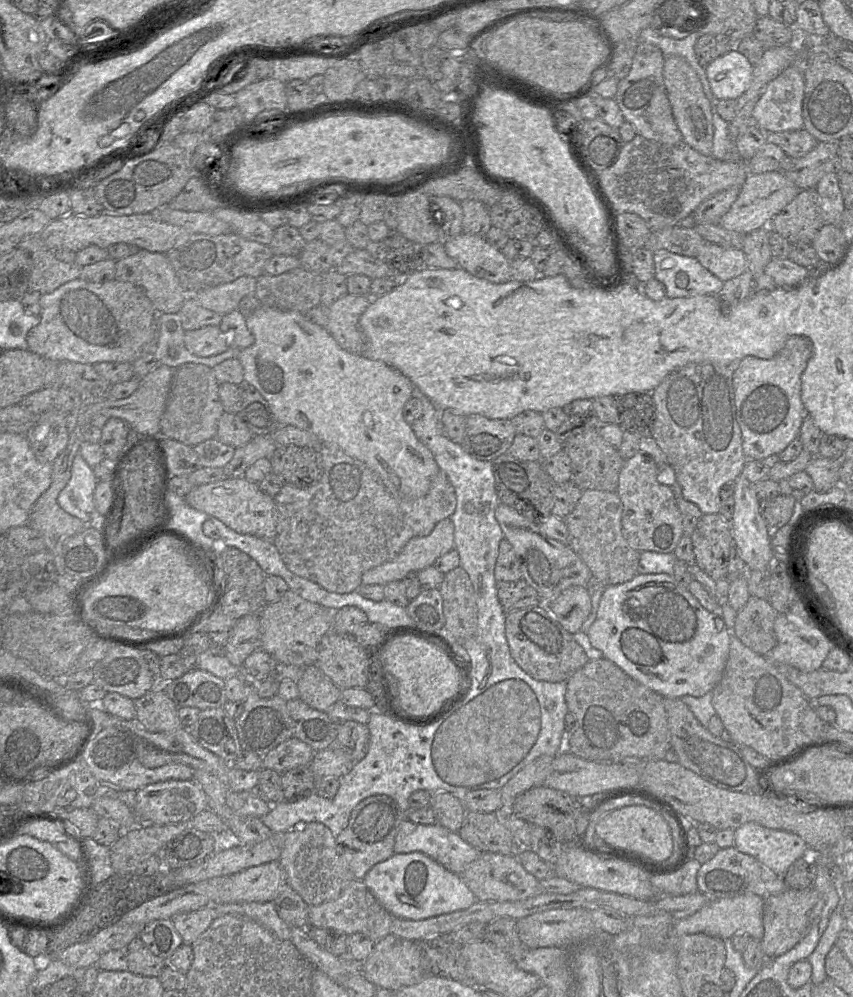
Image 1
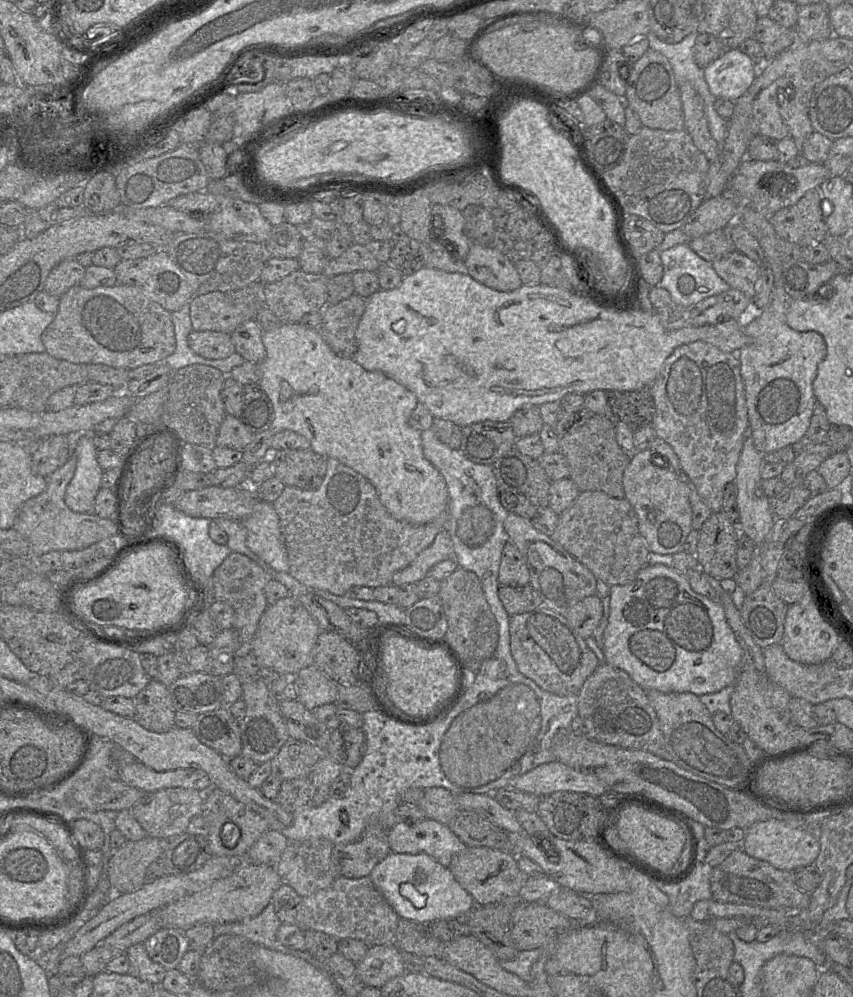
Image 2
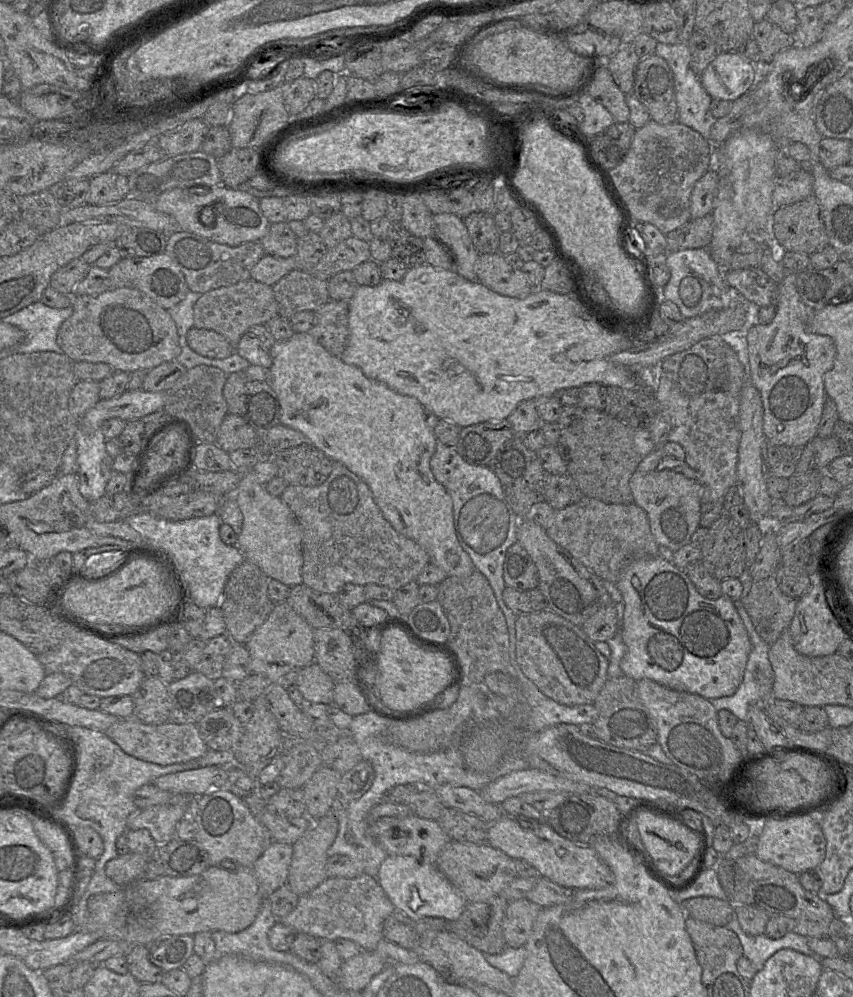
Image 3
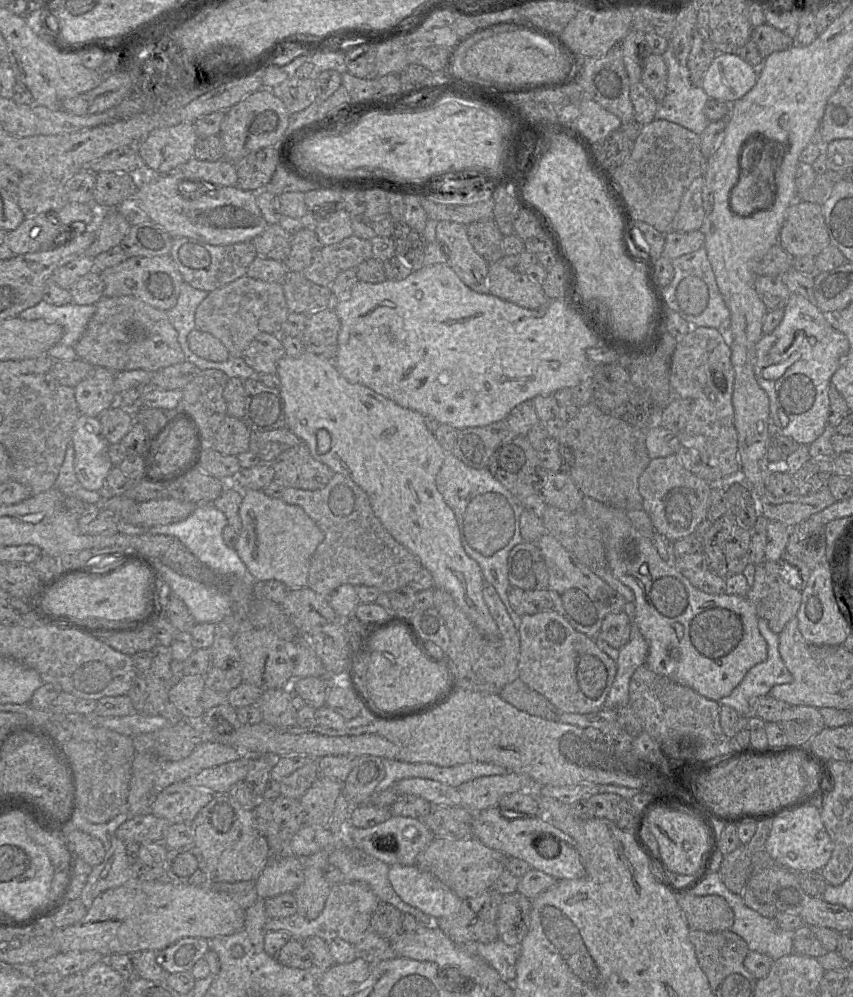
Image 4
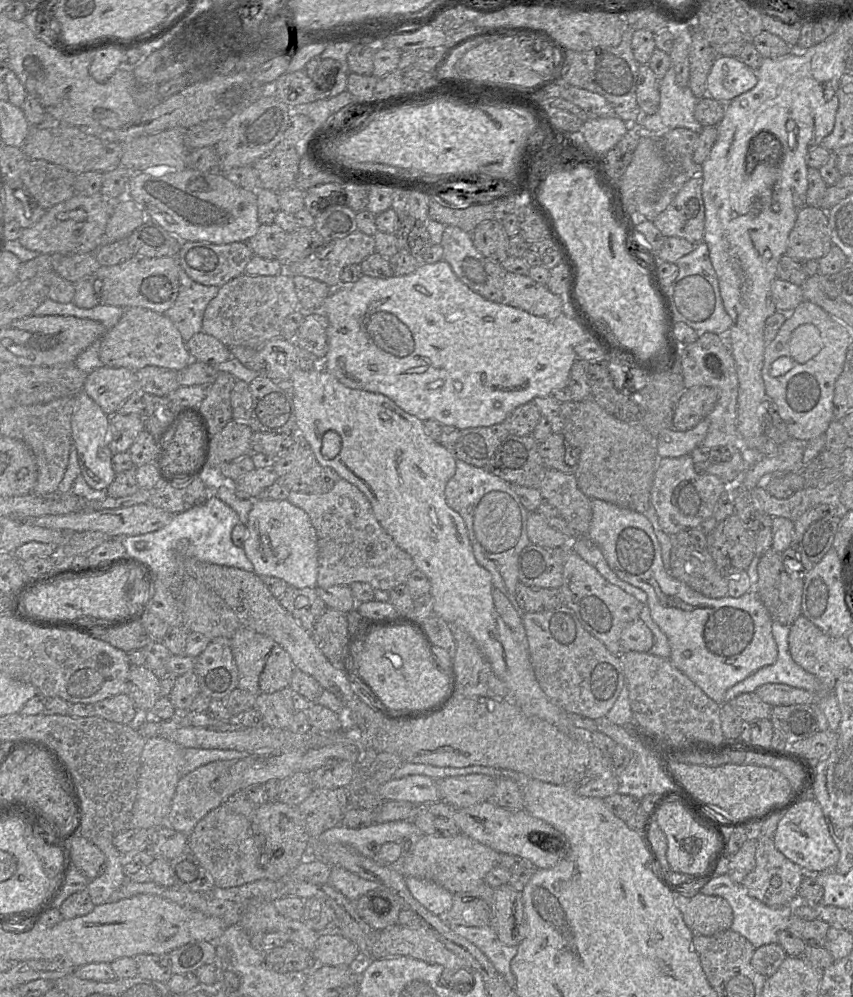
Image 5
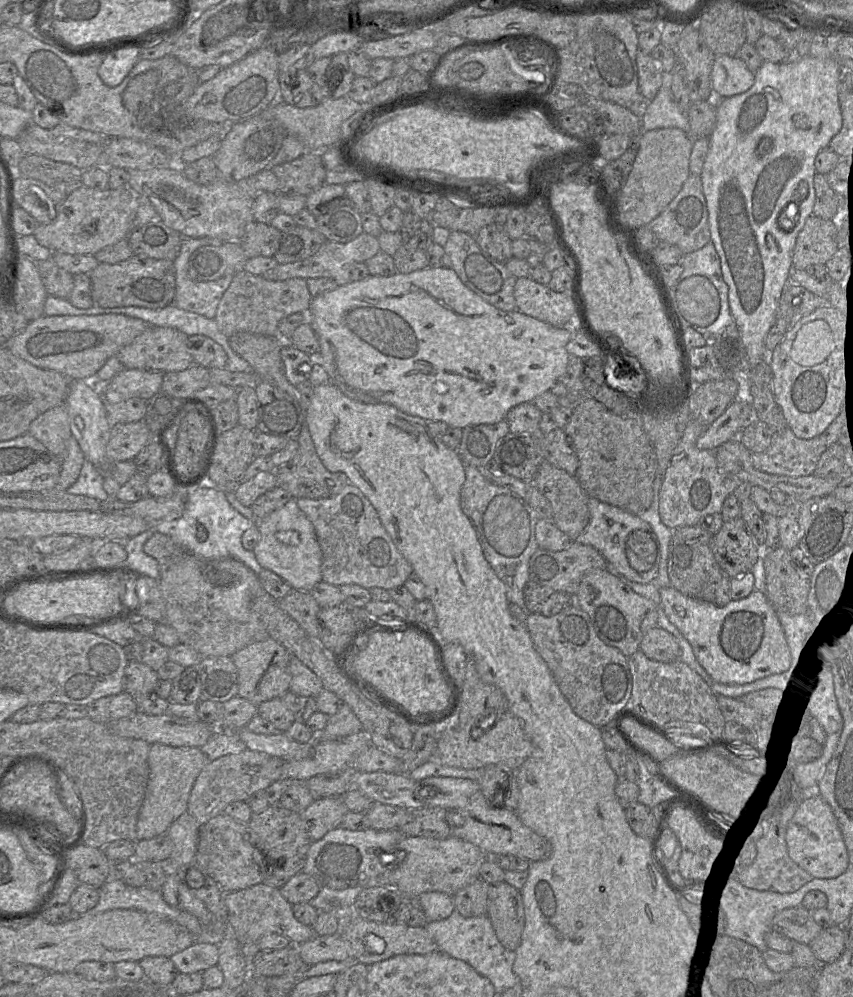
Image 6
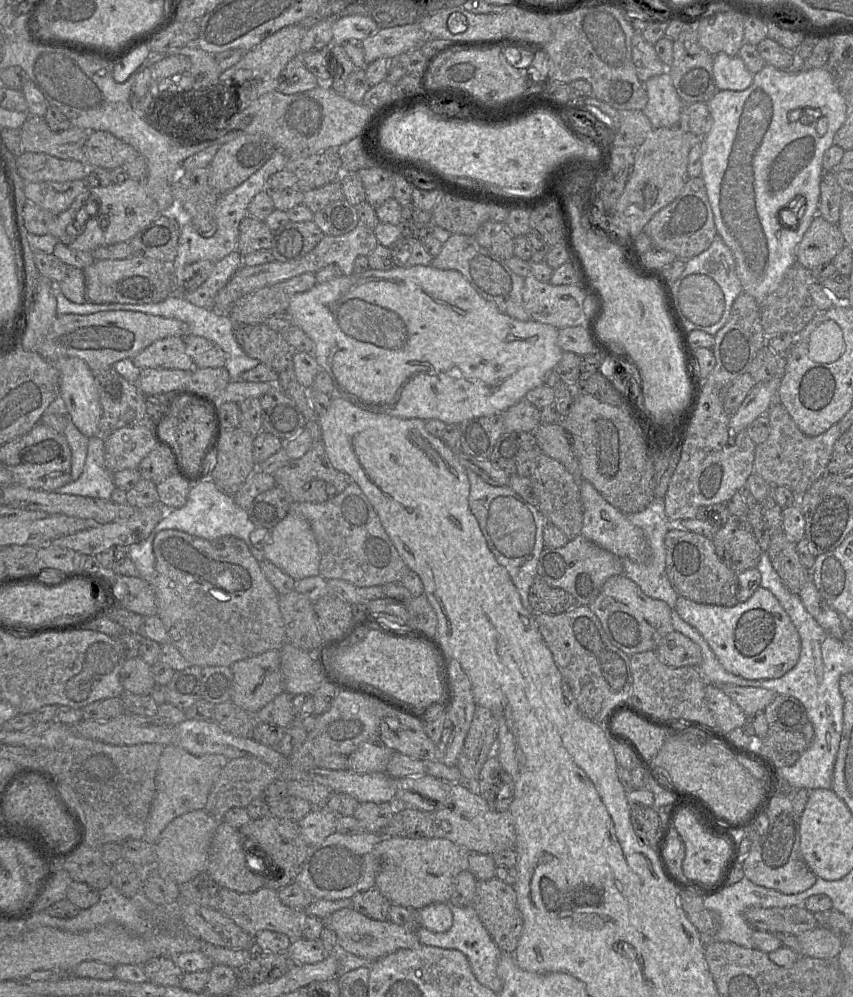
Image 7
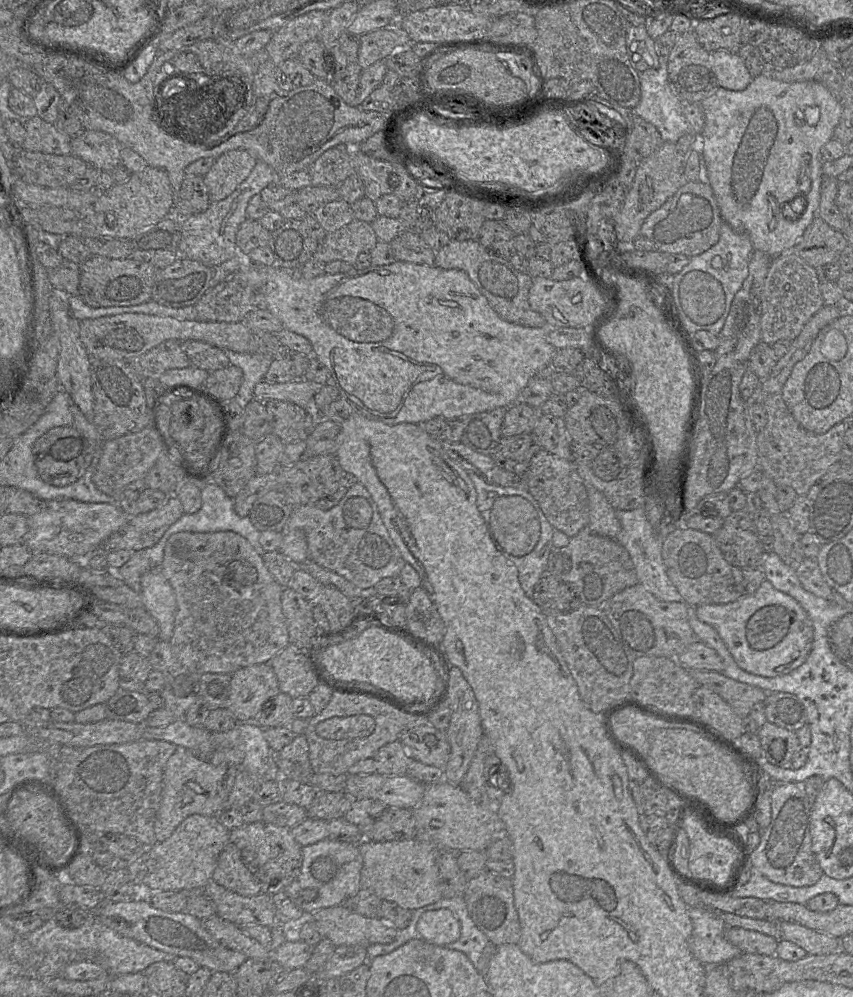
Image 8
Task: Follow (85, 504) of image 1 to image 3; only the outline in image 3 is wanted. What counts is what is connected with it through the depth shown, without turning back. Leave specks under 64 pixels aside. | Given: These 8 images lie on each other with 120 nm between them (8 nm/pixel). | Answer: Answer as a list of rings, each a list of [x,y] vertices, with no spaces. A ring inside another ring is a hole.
[[[100,429],[76,435],[79,491],[89,502],[105,495],[106,485],[113,473],[114,458],[107,453],[105,441]]]

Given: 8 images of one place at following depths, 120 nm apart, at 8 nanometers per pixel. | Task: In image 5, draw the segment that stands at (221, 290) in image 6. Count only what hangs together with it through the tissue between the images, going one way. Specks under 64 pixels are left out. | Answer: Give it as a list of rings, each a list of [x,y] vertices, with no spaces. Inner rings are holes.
[[[180,266],[180,288],[174,305],[164,314],[170,318],[187,343],[202,331],[202,321],[209,302],[218,294],[220,287],[206,286],[192,280]]]

